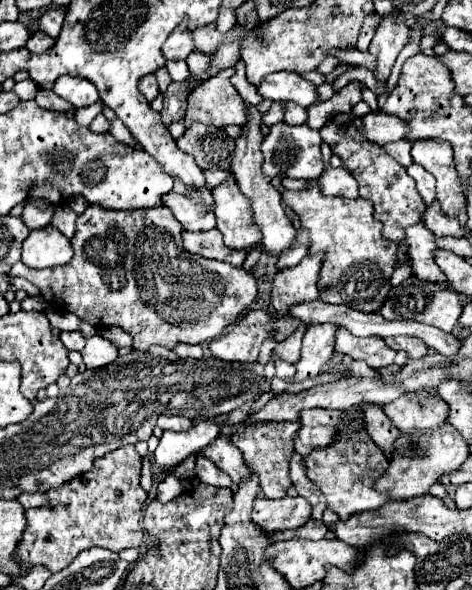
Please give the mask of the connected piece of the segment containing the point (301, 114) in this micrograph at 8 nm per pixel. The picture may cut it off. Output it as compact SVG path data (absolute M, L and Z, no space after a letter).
M283 101L283 111L285 111L285 117L283 121L287 125L299 125L299 123L305 123L307 121L307 109L299 107L299 105L293 105L293 101Z

